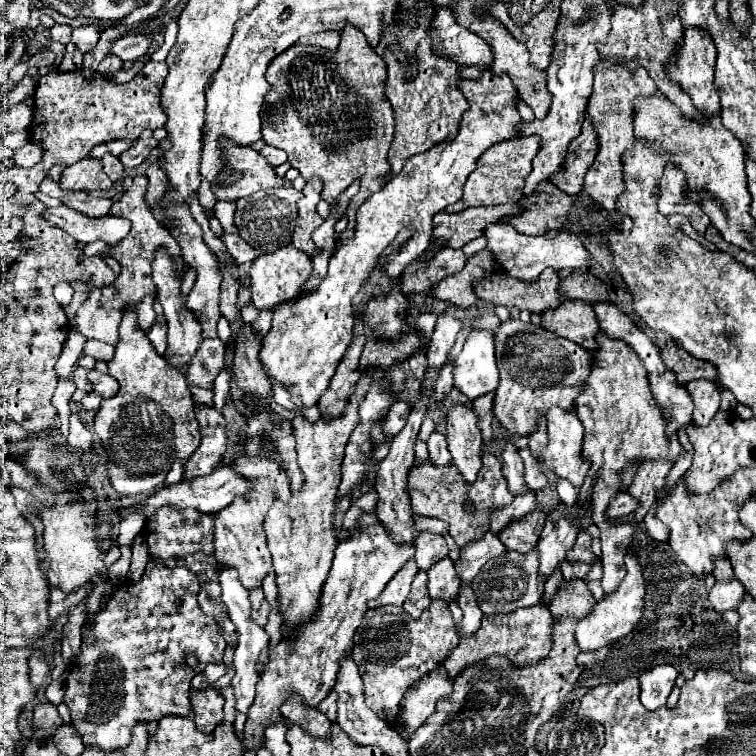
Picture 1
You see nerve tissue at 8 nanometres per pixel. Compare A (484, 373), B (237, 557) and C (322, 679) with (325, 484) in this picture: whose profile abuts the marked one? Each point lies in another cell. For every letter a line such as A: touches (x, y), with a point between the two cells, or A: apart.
A: apart
B: touches (264, 529)
C: touches (320, 591)

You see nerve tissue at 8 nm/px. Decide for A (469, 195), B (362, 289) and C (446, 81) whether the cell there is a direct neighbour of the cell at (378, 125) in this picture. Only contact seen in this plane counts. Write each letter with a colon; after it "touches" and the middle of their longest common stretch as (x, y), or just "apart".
A: apart
B: touches (356, 213)
C: touches (392, 116)

